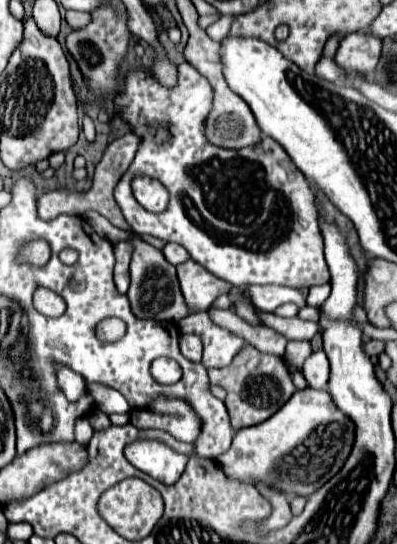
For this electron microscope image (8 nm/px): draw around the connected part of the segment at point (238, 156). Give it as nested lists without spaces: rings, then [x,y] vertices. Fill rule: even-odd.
[[[189,62],[179,64],[179,84],[173,90],[163,90],[163,86],[155,82],[149,70],[127,72],[125,90],[119,92],[113,102],[115,110],[121,112],[123,118],[133,126],[133,132],[141,136],[141,146],[133,164],[115,186],[115,202],[119,204],[125,222],[133,232],[181,244],[195,262],[205,266],[217,278],[223,278],[239,288],[247,284],[311,288],[331,280],[327,262],[323,258],[319,220],[307,178],[293,164],[285,148],[269,136],[253,146],[239,150],[229,150],[207,142],[205,128],[207,116],[213,108],[213,88],[207,78],[203,78]],[[137,174],[147,174],[167,186],[171,198],[165,214],[147,212],[135,200],[131,192],[131,178]]]

